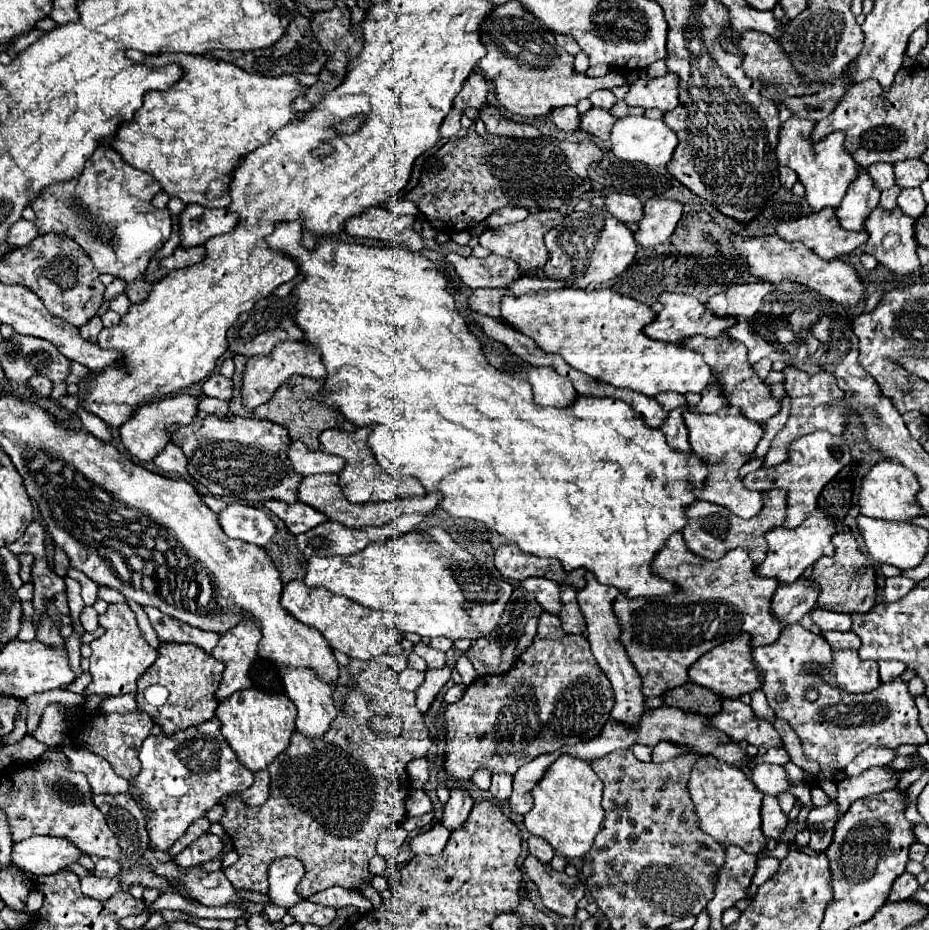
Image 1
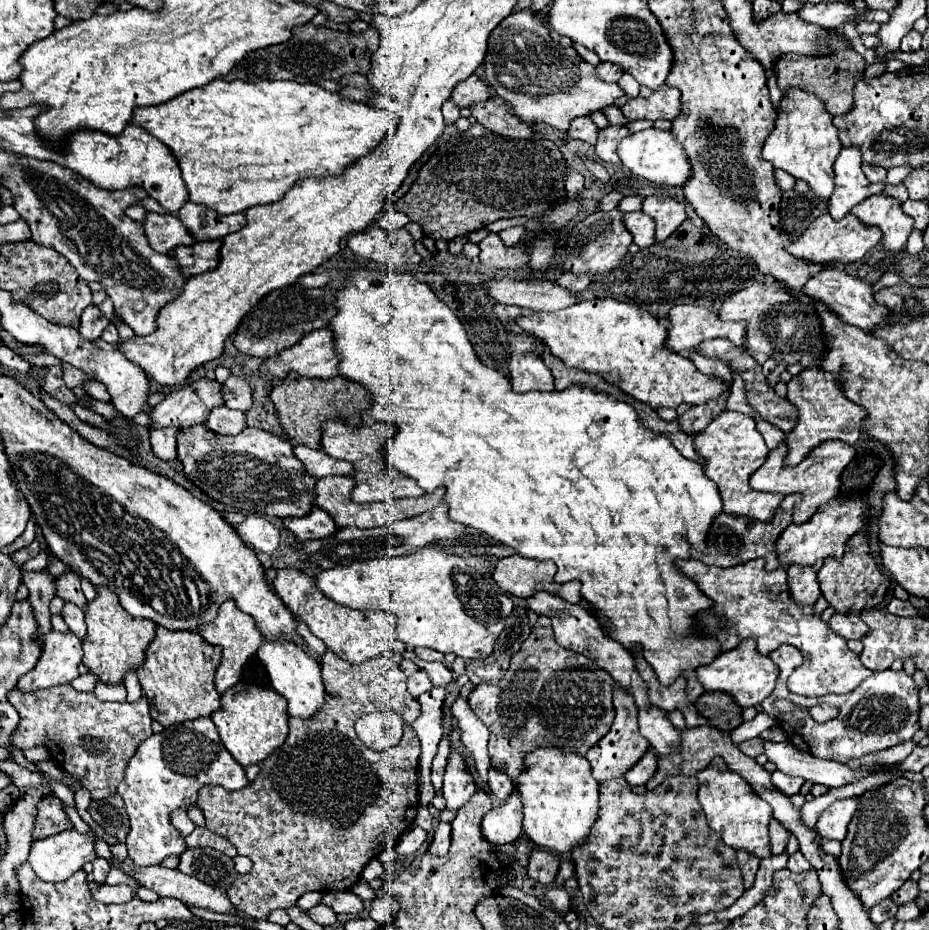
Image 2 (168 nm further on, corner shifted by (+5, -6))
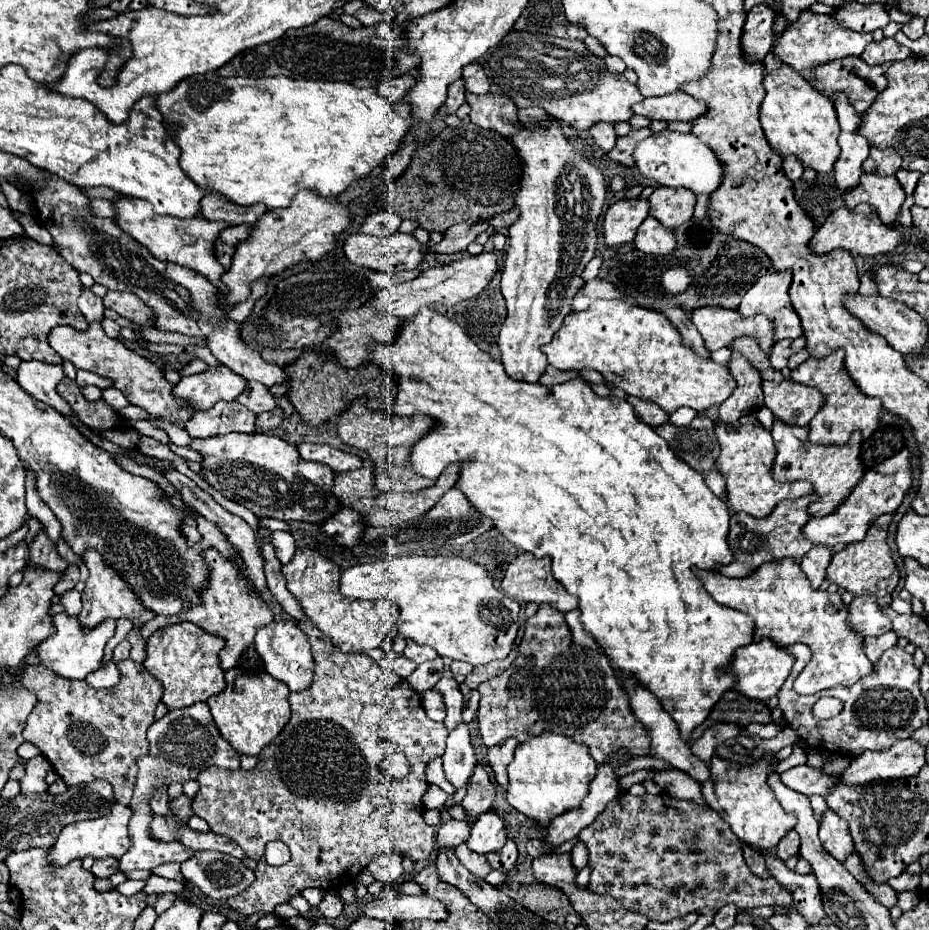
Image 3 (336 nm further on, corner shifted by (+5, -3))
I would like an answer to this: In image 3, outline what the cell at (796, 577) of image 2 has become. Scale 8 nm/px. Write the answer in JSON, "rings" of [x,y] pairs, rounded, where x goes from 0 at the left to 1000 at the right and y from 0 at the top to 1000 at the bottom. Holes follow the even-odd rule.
{"rings":[[[876,586],[863,601],[861,610],[868,616],[870,625],[874,627],[876,633],[881,633],[889,620],[889,610],[893,608],[900,590],[888,586]]]}

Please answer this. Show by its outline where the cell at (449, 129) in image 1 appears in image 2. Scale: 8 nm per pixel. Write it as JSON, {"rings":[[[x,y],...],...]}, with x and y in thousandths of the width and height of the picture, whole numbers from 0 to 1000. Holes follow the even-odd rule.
{"rings":[[[482,108],[482,110],[476,114],[476,123],[478,123],[480,135],[487,135],[487,133],[493,129],[493,125],[495,125],[495,120],[493,120],[493,116],[491,116],[491,112],[489,112],[487,108]]]}

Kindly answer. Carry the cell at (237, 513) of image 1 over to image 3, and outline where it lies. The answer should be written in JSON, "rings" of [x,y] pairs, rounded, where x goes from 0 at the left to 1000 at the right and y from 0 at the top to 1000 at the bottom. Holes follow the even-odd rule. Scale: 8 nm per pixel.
{"rings":[[[295,571],[293,573],[293,586],[297,590],[297,599],[301,601],[304,608],[308,608],[314,599],[316,599],[316,592],[319,592],[319,582],[312,573],[306,573],[306,571]]]}

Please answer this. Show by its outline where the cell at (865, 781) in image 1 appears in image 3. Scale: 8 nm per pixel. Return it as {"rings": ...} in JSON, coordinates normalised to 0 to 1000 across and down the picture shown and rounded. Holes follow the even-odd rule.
{"rings":[[[889,872],[887,883],[883,885],[883,904],[885,911],[904,928],[909,928],[911,922],[919,915],[917,900],[913,896],[913,885],[898,872]]]}

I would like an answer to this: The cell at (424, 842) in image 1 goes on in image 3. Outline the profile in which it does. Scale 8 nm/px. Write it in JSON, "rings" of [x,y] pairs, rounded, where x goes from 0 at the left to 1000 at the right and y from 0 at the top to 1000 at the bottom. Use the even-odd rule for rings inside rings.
{"rings":[[[482,883],[478,887],[471,889],[471,896],[469,896],[469,906],[471,911],[491,911],[495,906],[502,906],[502,902],[506,900],[506,887],[499,885],[499,883]]]}

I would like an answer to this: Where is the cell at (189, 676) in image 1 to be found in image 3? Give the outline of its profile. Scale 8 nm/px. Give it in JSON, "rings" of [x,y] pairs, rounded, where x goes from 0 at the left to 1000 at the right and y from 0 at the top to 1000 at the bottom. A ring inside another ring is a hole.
{"rings":[[[189,670],[174,674],[164,681],[157,691],[157,711],[155,717],[177,737],[174,754],[181,762],[205,760],[213,754],[222,754],[224,749],[237,745],[241,734],[241,722],[237,719],[235,702],[241,696],[241,687],[230,685],[207,670]]]}

